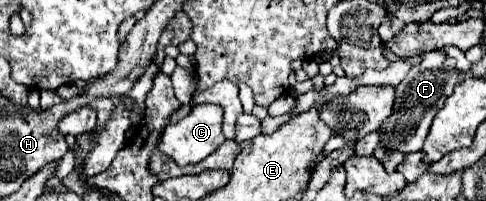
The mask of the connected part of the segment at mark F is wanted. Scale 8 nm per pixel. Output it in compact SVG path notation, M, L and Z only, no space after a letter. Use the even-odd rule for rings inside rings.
M440 49L424 53L422 63L418 67L412 67L406 79L396 87L396 101L394 101L392 117L388 117L388 121L384 121L384 125L380 127L380 147L382 149L400 151L404 155L422 149L422 143L428 135L434 115L440 111L444 101L450 97L452 89L460 81L464 81L464 75L458 69L444 67L446 57L448 55Z

